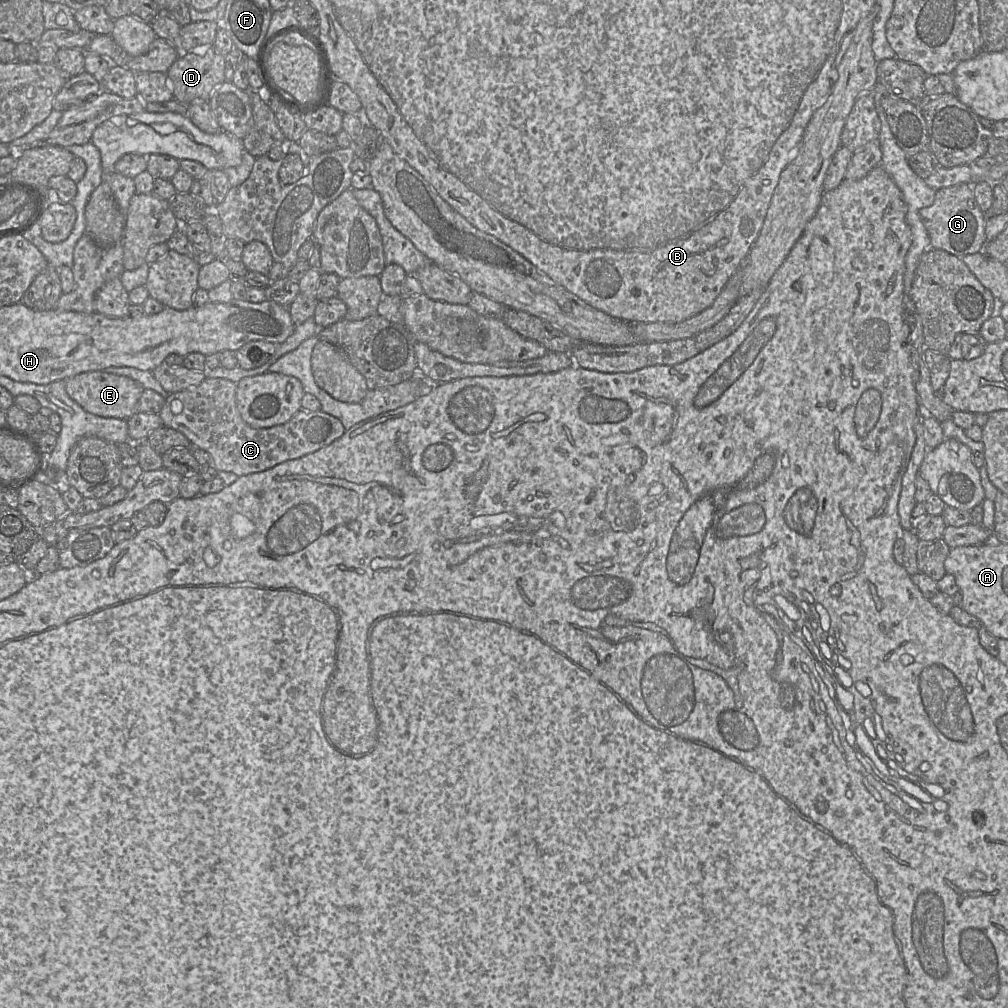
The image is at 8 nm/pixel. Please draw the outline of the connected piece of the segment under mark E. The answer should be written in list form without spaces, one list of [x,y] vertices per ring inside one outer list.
[[[91,371],[63,379],[66,392],[85,411],[101,417],[128,420],[138,413],[138,402],[144,391],[142,385],[125,376],[107,373],[105,371]]]

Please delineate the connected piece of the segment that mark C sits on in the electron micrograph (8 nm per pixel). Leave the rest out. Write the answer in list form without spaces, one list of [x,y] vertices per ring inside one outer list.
[[[206,378],[196,387],[170,393],[159,416],[163,426],[184,434],[192,444],[206,451],[213,459],[218,471],[232,472],[237,476],[262,472],[288,460],[313,453],[339,439],[346,429],[341,421],[323,411],[300,409],[284,424],[270,428],[254,428],[247,424],[238,411],[236,403],[237,384],[225,378]]]

